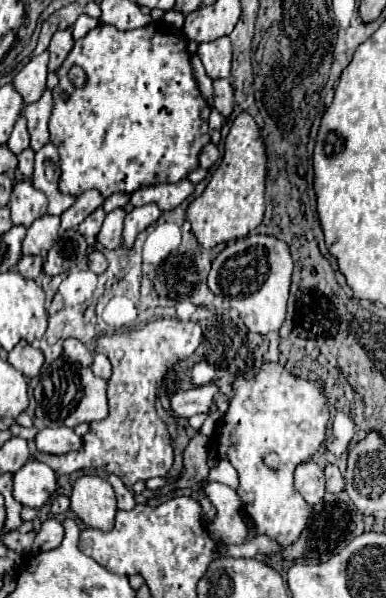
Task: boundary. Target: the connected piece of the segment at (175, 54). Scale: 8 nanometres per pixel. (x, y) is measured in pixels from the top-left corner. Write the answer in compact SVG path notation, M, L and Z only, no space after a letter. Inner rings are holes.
M165 21L133 31L97 25L83 39L75 41L73 51L57 71L57 77L59 85L53 89L55 105L49 119L49 133L51 143L59 149L61 157L59 191L63 195L79 197L89 189L97 189L105 199L113 193L131 195L147 185L177 183L197 169L197 155L209 143L209 131L207 121L201 117L205 99L199 93L181 29L171 27ZM73 65L79 65L87 75L83 87L75 87L67 77ZM63 91L69 91L67 101L61 99Z

